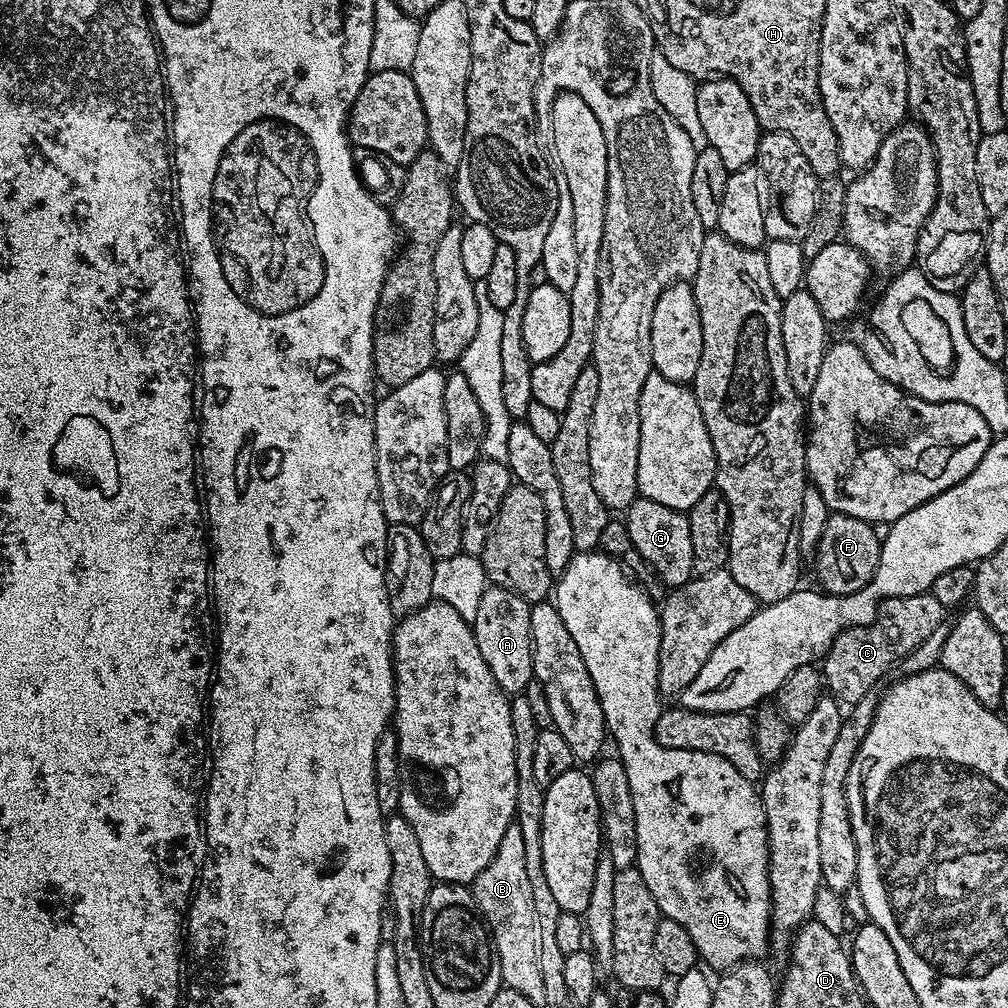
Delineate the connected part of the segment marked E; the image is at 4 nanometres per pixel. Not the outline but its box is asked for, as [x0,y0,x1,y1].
[554,550,770,970]

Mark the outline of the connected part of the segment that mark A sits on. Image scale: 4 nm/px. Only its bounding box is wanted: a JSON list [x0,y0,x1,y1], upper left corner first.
[471,586,532,694]

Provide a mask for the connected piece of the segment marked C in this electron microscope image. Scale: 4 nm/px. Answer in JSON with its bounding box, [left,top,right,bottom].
[822,592,946,705]

